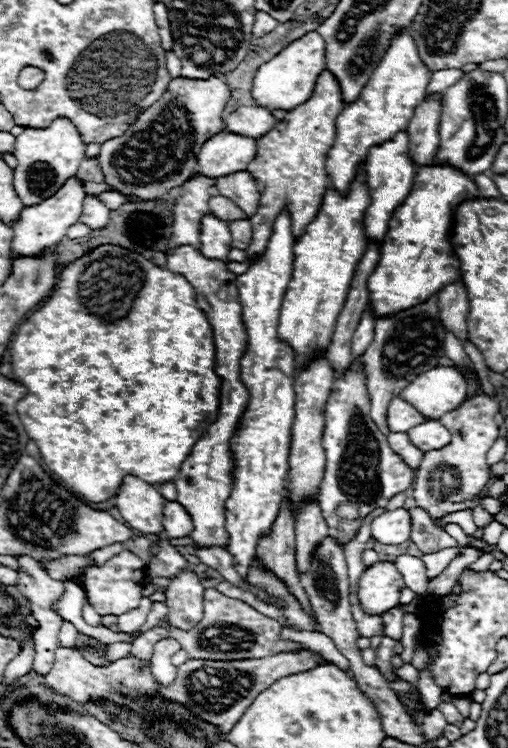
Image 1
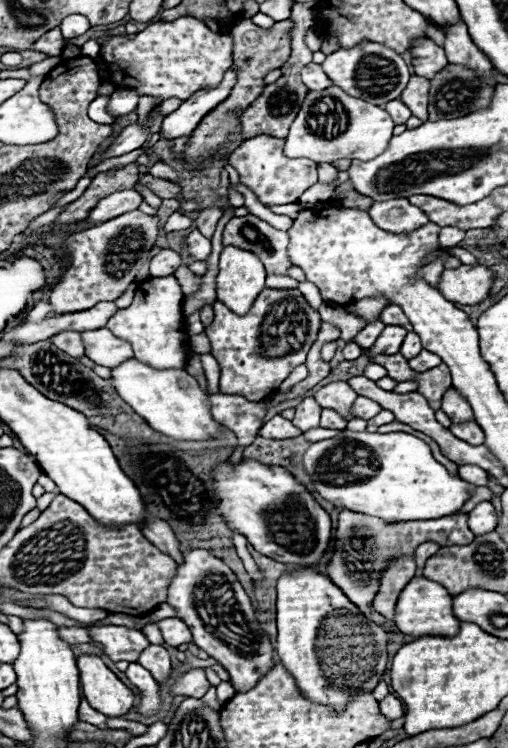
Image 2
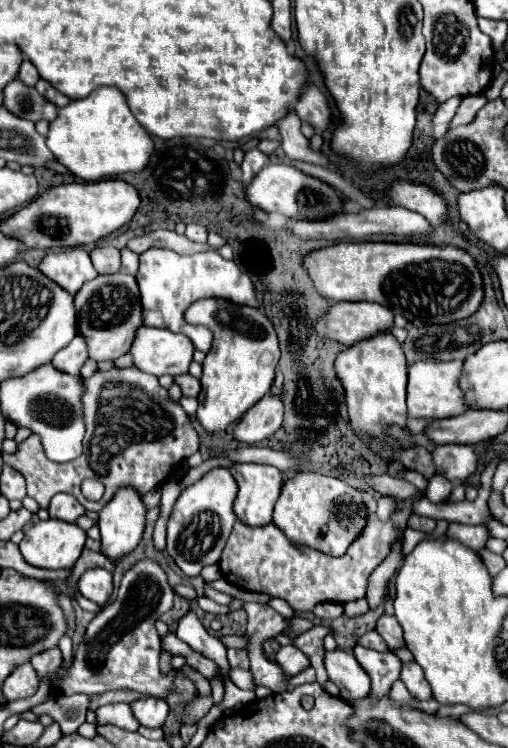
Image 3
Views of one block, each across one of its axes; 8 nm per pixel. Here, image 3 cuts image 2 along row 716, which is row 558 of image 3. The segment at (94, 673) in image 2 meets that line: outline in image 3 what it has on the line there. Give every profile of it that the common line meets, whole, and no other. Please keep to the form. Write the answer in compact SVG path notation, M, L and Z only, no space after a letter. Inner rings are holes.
M118 488L112 500L100 510L98 526L104 554L116 560L132 552L142 540L144 522L146 506L142 502L142 494L136 488Z

